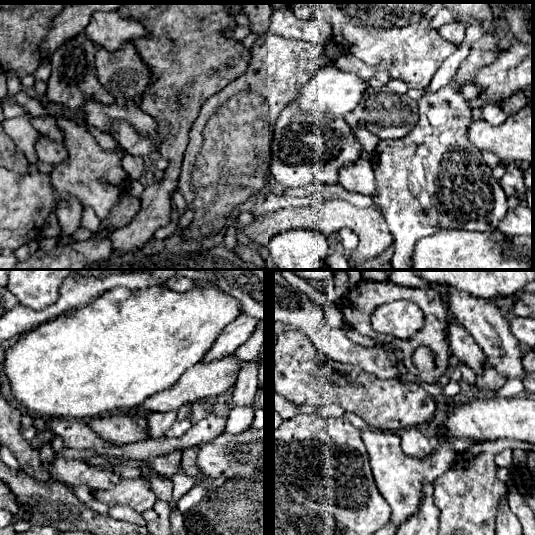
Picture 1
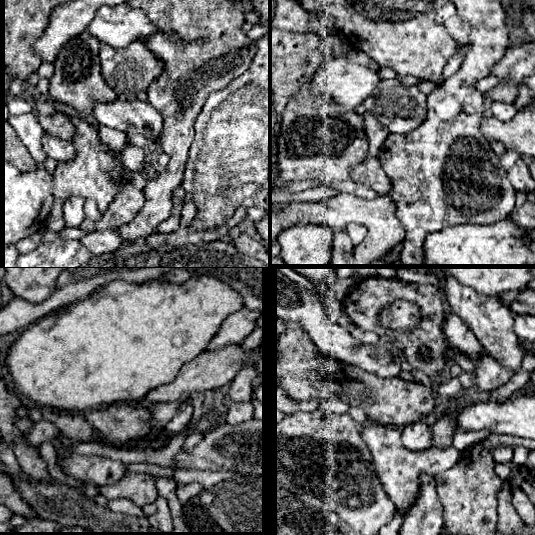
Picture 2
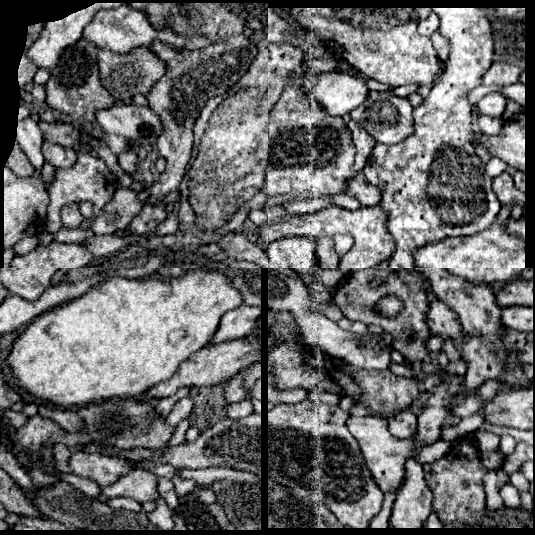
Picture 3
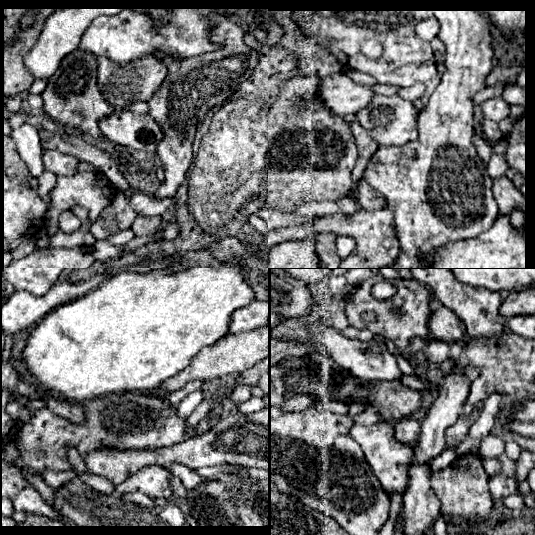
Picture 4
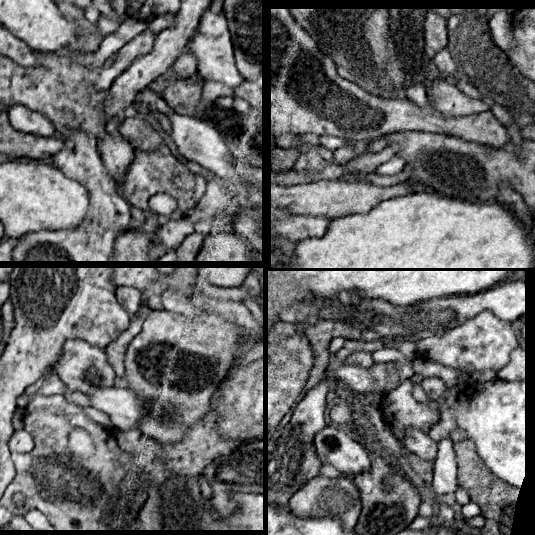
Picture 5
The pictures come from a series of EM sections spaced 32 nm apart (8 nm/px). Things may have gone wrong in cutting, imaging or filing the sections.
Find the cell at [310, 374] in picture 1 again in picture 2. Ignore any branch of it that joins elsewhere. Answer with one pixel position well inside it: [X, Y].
[302, 371]

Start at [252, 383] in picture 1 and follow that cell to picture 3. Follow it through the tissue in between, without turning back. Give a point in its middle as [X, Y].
[236, 392]

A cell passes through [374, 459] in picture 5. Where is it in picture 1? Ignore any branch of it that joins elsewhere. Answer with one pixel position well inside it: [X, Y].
[74, 75]

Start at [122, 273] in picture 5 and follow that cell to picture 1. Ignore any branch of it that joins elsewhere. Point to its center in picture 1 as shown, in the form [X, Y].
[370, 227]

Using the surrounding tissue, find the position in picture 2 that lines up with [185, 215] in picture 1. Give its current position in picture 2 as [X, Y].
[190, 209]

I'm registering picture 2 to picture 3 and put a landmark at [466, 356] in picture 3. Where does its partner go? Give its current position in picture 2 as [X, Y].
[478, 365]

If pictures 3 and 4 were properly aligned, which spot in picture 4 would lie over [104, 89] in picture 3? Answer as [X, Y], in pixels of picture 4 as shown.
[104, 95]

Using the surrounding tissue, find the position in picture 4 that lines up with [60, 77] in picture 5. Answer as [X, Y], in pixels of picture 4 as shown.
[521, 377]

